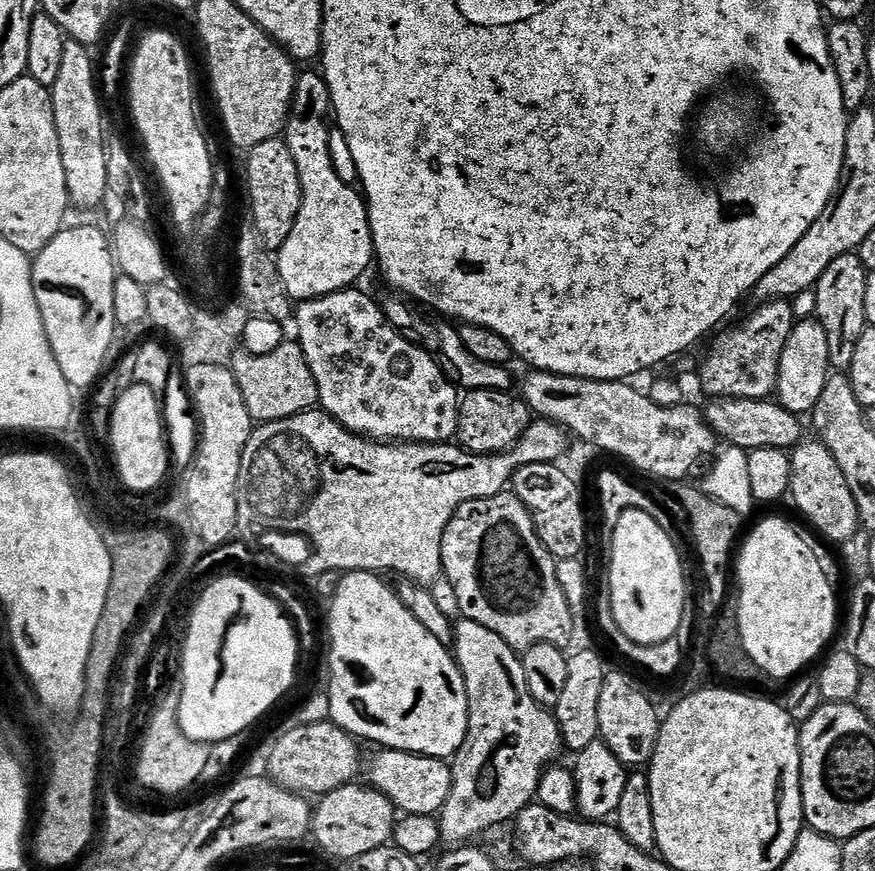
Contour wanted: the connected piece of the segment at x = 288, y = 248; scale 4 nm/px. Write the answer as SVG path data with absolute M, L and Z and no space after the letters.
M301 71L296 77L292 111L288 113L282 139L290 146L290 154L294 154L294 162L298 165L302 206L294 230L290 230L290 238L282 242L274 256L286 294L293 302L322 298L353 287L374 264L367 203L353 185L338 178L338 170L334 170L334 162L330 159L333 120L332 95L323 75L319 71Z

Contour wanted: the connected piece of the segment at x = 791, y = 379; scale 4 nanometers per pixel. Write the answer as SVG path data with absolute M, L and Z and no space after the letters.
M815 318L797 319L790 330L790 338L786 338L786 346L782 350L775 399L795 416L803 417L811 413L818 398L822 398L822 390L826 390L831 368L830 345L826 339L826 330L822 330L819 320Z

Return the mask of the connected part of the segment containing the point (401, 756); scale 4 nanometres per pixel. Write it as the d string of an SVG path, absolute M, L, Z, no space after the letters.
M393 748L376 750L372 761L367 761L367 783L377 788L401 813L410 816L436 816L444 809L452 789L452 765L448 760L433 756L419 756L413 752L399 752Z

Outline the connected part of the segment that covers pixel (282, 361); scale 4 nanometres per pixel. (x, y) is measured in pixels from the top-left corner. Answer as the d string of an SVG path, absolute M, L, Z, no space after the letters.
M285 339L270 354L255 356L245 350L236 350L231 353L231 358L234 382L238 382L238 390L242 390L242 398L246 402L246 410L250 410L257 425L294 418L303 412L313 411L319 405L318 382L314 382L310 362L306 362L306 354L295 339Z

